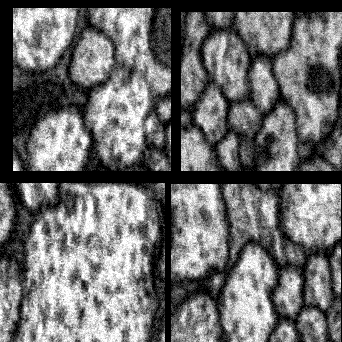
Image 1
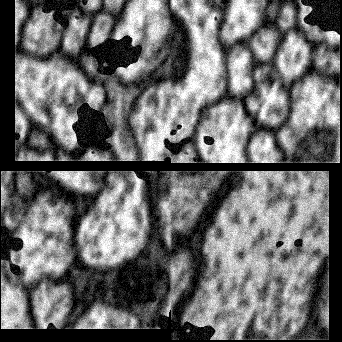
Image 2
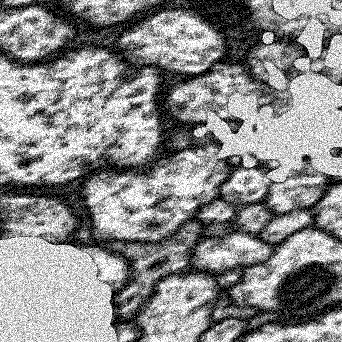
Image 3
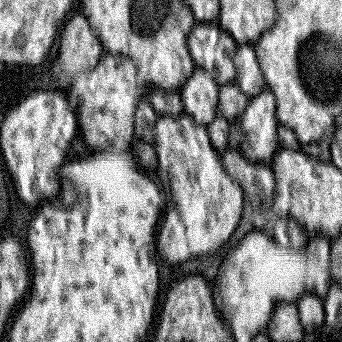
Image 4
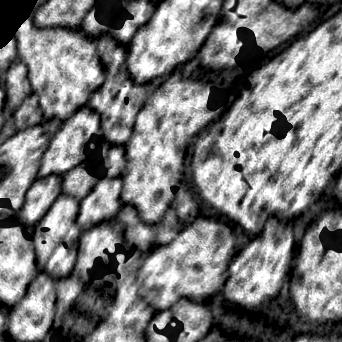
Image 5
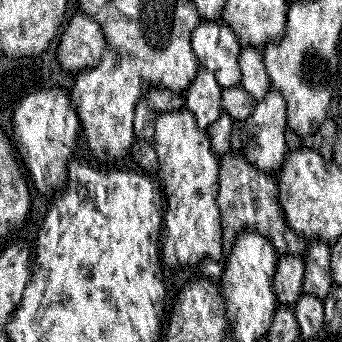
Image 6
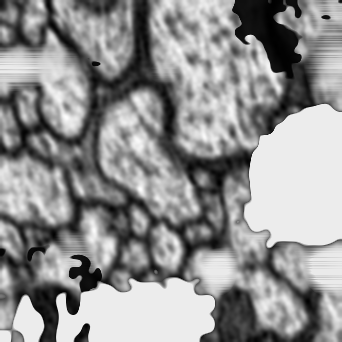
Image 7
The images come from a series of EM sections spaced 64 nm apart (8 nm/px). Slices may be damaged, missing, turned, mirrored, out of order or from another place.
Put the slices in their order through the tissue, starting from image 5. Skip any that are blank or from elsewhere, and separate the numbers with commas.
5, 1, 6, 3, 7, 4, 2

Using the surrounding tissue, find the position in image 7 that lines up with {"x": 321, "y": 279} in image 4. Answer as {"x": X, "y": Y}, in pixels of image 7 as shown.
{"x": 0, "y": 116}

